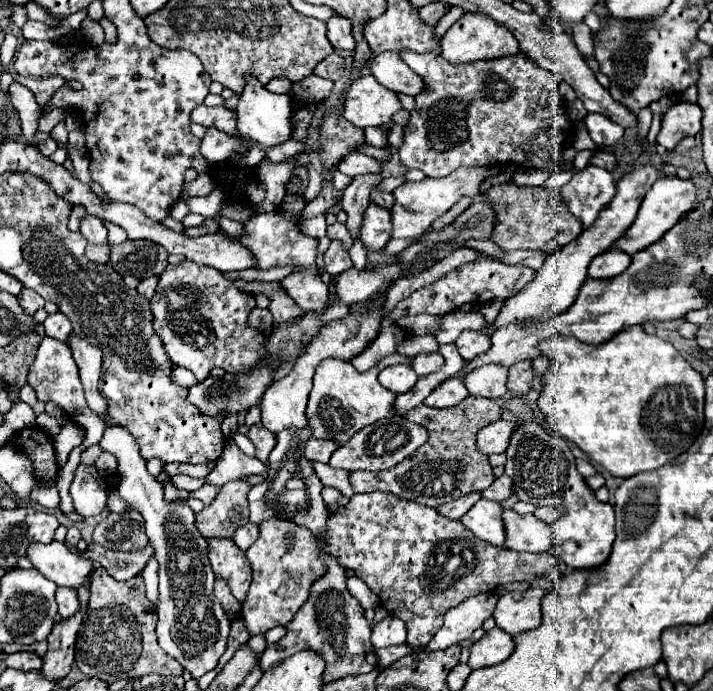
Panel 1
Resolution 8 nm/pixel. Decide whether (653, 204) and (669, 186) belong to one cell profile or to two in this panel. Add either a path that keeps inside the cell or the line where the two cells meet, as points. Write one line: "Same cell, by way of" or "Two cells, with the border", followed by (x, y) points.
Same cell, by way of (661, 195)

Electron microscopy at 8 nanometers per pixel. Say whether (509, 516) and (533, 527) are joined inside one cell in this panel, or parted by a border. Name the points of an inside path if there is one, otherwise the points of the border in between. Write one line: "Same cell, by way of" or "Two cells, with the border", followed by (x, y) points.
Same cell, by way of (521, 523)

